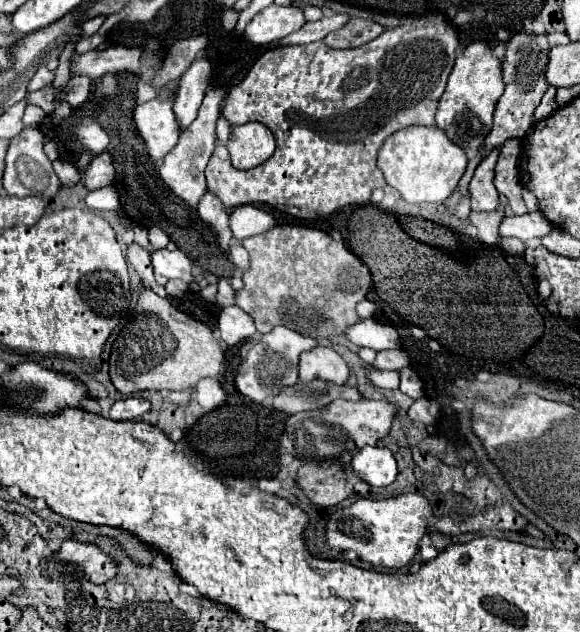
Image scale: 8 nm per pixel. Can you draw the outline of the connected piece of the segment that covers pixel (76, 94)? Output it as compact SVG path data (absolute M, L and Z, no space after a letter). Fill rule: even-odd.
M86 76L71 77L67 86L61 91L60 99L66 101L72 108L80 107L88 98L91 88L91 80Z

